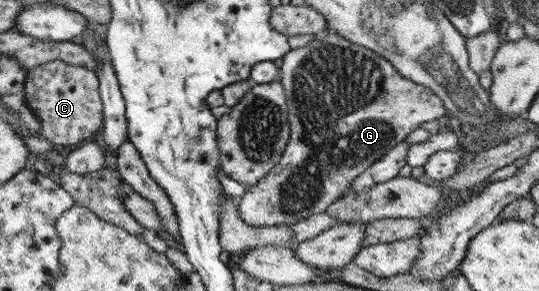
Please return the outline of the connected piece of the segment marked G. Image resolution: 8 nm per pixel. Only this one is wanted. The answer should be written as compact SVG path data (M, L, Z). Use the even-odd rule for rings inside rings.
M330 34L323 40L312 40L303 48L291 49L290 52L287 52L283 58L279 78L281 79L280 83L284 86L286 94L291 135L289 136L289 143L287 143L285 147L285 152L282 154L281 160L270 170L270 173L257 184L246 186L245 194L237 202L239 216L242 217L245 224L253 227L276 227L295 224L300 220L309 218L312 214L325 213L331 203L345 194L350 182L356 176L359 176L364 170L367 170L374 162L377 162L388 150L391 150L399 143L405 142L407 137L419 127L420 124L436 119L444 120L444 115L447 113L444 102L430 88L417 84L397 74L397 70L395 70L385 58L372 52L369 48L355 44L337 34Z

